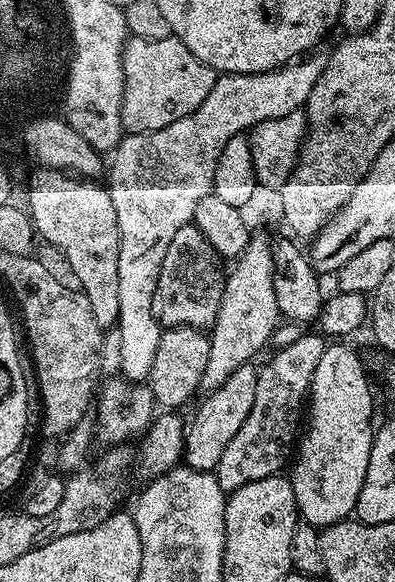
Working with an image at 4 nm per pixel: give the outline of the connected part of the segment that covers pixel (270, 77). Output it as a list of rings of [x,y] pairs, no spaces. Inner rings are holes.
[[[311,52],[302,60],[288,62],[285,66],[279,66],[275,70],[269,72],[261,72],[260,74],[219,74],[215,79],[213,88],[209,92],[209,96],[205,96],[205,100],[201,100],[201,104],[193,112],[189,112],[189,116],[181,116],[181,120],[173,120],[173,124],[169,124],[160,130],[153,132],[145,132],[144,134],[128,133],[119,145],[115,147],[109,158],[109,174],[111,170],[111,183],[109,189],[111,191],[111,199],[113,200],[113,212],[117,212],[117,228],[119,229],[119,255],[117,256],[117,302],[119,308],[119,320],[117,329],[121,336],[121,370],[120,375],[130,383],[139,384],[146,381],[151,375],[153,368],[153,356],[157,356],[157,344],[161,340],[163,330],[159,322],[155,319],[155,309],[153,308],[153,296],[157,292],[157,276],[161,276],[161,263],[165,261],[165,252],[169,248],[173,235],[181,228],[192,225],[195,213],[197,212],[197,204],[207,194],[212,193],[211,185],[213,184],[213,172],[217,168],[217,160],[221,156],[221,148],[225,148],[225,144],[229,144],[229,140],[233,140],[233,136],[238,134],[246,135],[257,124],[261,124],[261,120],[277,120],[277,116],[289,116],[289,112],[294,110],[303,110],[309,100],[309,92],[313,92],[313,84],[317,82],[317,76],[321,76],[321,72],[327,63],[327,54],[321,52]]]

